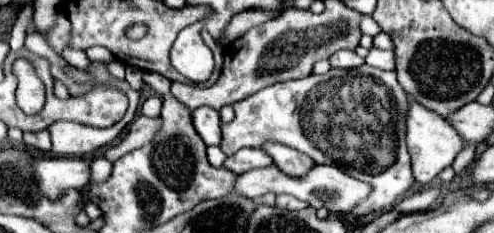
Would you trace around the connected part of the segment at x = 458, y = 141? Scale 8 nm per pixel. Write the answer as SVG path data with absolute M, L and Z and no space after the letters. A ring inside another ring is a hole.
M410 100L408 104L408 120L406 120L406 146L412 158L412 172L416 182L428 184L434 180L446 166L452 164L456 154L464 148L464 140L454 132L454 128L446 122L446 118L438 116L436 112L424 108L422 104Z

